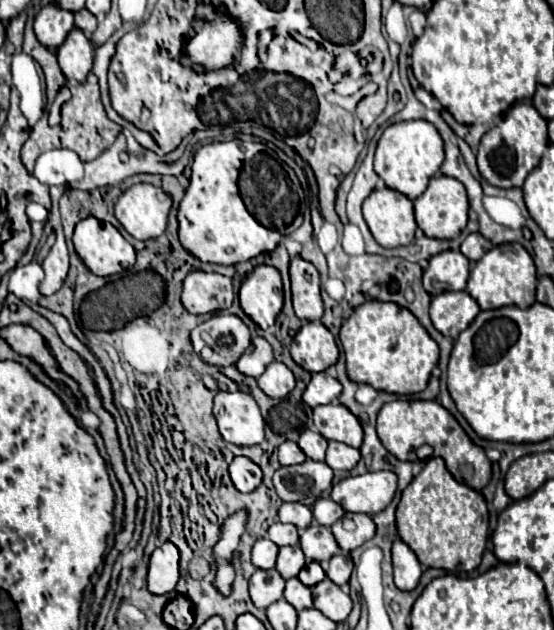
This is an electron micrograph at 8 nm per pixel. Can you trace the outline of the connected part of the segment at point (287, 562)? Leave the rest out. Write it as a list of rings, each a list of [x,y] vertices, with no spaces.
[[[298,545],[294,547],[280,547],[278,551],[278,559],[276,559],[276,569],[284,579],[296,577],[300,573],[300,569],[304,567],[304,553]]]

